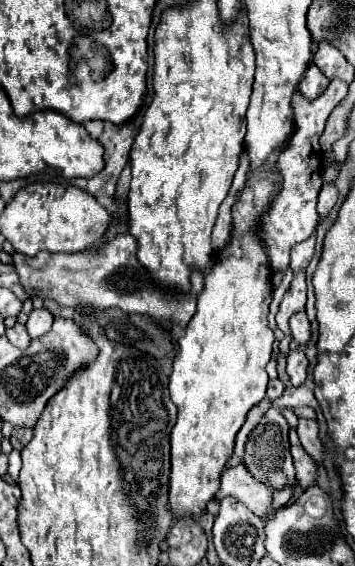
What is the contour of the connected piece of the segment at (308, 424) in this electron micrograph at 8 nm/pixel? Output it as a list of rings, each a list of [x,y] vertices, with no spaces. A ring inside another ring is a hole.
[[[299,419],[299,425],[297,425],[297,435],[299,435],[299,441],[303,445],[303,449],[315,459],[315,461],[321,461],[323,457],[323,445],[321,441],[317,439],[317,421],[313,419]]]

